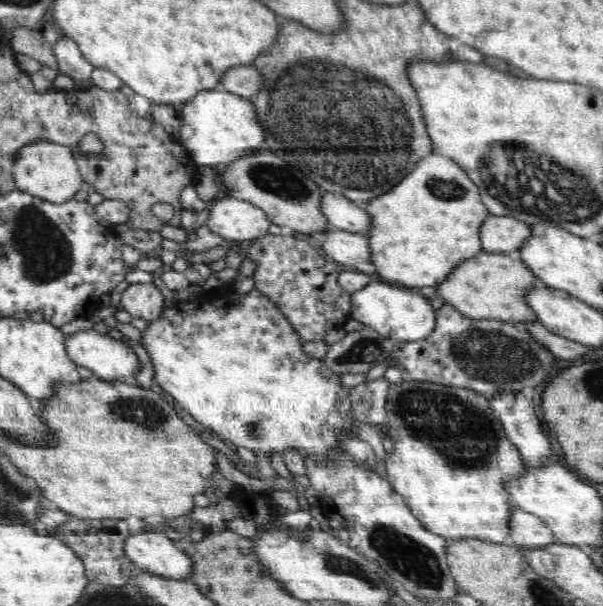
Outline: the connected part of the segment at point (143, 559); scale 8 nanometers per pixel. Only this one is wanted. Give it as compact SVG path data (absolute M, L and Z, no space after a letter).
M144 531L130 535L124 544L126 557L143 572L168 580L190 580L194 563L185 550L179 550L174 541L158 531Z

